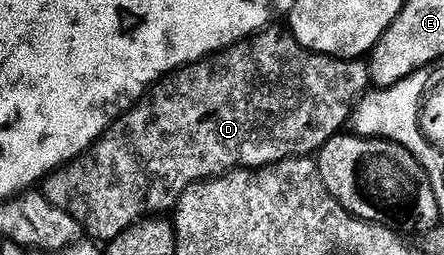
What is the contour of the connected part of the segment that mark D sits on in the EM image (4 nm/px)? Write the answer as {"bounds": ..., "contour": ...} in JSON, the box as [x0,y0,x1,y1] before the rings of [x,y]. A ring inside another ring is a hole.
{"bounds":[127,26,369,225],"contour":[[[268,26],[263,31],[248,36],[247,39],[239,41],[238,44],[224,48],[223,51],[217,52],[197,64],[174,69],[170,74],[164,76],[158,84],[154,85],[134,108],[127,111],[131,116],[131,225],[139,223],[141,218],[164,213],[161,211],[165,208],[174,209],[178,205],[179,197],[182,196],[183,191],[192,188],[194,184],[206,182],[216,176],[242,168],[267,168],[270,164],[279,164],[282,160],[310,157],[312,154],[318,153],[324,144],[329,143],[334,136],[340,135],[348,127],[352,113],[356,111],[357,105],[360,103],[359,95],[366,88],[369,88],[368,65],[359,58],[336,58],[322,56],[319,52],[310,52],[298,44],[290,31],[283,29],[282,32],[281,29],[275,27],[279,26]],[[147,146],[149,146],[149,150],[157,148],[157,152],[149,152],[151,160],[155,160],[155,156],[165,154],[165,158],[155,160],[155,162],[161,162],[161,172],[157,172],[157,174],[153,172],[153,166],[147,162],[147,156],[141,156],[141,152]]]}

